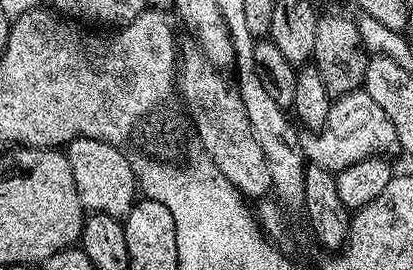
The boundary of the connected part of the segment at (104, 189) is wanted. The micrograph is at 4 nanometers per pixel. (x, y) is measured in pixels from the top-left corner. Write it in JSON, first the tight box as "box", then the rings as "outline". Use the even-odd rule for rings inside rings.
{"box":[67,137,139,219],"outline":[[[76,137],[69,142],[67,156],[71,163],[71,175],[75,175],[75,187],[79,191],[81,206],[89,213],[124,219],[137,204],[139,186],[135,165],[121,153],[124,152],[118,146],[90,137]]]}

